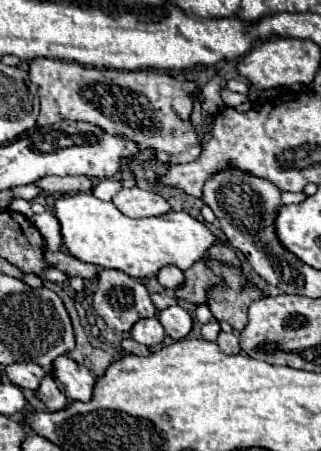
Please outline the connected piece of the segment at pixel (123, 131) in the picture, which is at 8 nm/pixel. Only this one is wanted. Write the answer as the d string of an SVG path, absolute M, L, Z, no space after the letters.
M57 58L31 60L29 78L39 88L39 126L51 126L63 118L91 122L109 134L135 140L141 148L153 146L159 162L185 164L201 154L201 142L191 126L193 82L177 82L157 70L99 70Z

